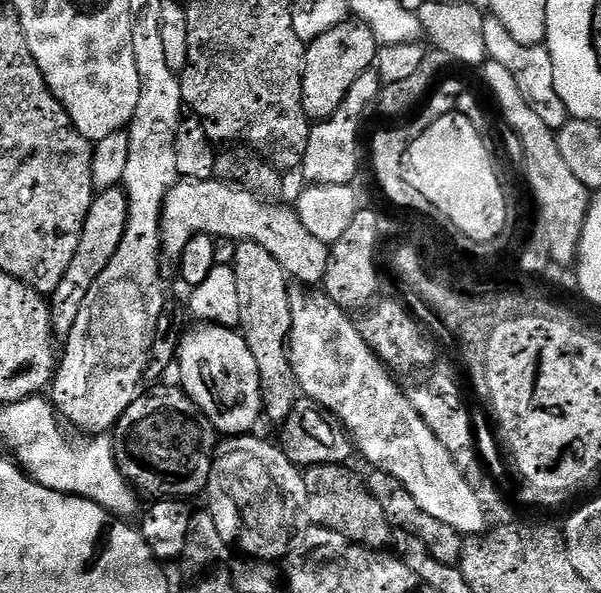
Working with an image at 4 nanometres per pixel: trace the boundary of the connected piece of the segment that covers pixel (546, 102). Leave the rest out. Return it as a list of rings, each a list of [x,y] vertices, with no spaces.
[[[495,17],[485,18],[486,49],[488,59],[506,65],[516,75],[522,93],[528,98],[528,104],[546,121],[546,125],[553,129],[559,129],[567,125],[570,118],[562,97],[558,95],[554,83],[554,61],[550,57],[547,46],[526,45],[522,41],[516,41],[510,35],[510,29]]]

